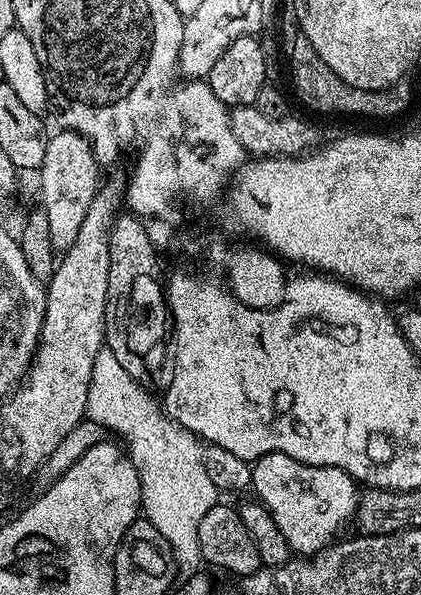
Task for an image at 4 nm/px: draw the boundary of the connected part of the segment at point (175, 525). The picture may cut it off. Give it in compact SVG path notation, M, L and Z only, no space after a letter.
M104 346L92 368L86 405L88 420L76 424L76 428L72 428L72 432L56 444L56 452L52 452L52 456L48 456L38 467L32 482L40 490L51 486L65 470L72 468L80 455L107 437L105 428L122 435L127 442L127 454L140 476L143 515L173 550L177 573L182 578L190 578L203 569L202 553L198 547L200 522L205 513L217 505L220 492L204 468L205 445L201 438L168 415L159 399L157 402L141 386Z

